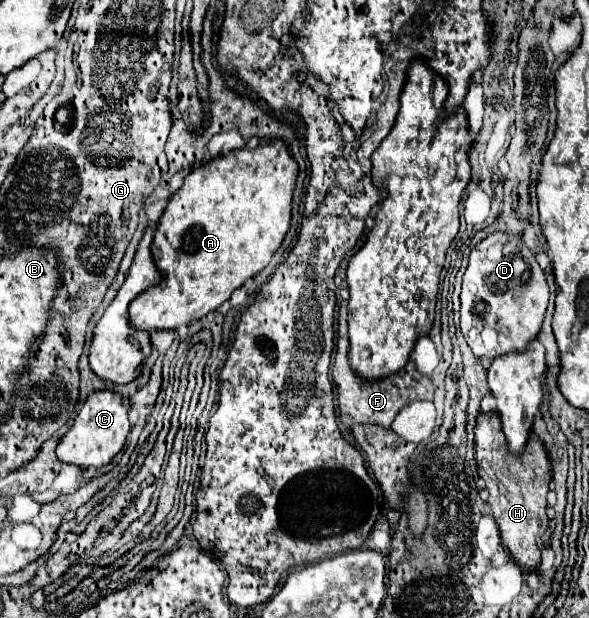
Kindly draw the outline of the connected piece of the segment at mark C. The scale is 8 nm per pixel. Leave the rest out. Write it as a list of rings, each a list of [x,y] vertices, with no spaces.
[[[111,389],[93,391],[83,403],[81,411],[75,417],[73,427],[65,433],[65,437],[57,445],[57,457],[65,463],[73,463],[77,467],[103,467],[107,465],[125,445],[127,435],[131,433],[129,407],[123,403],[123,397]]]

